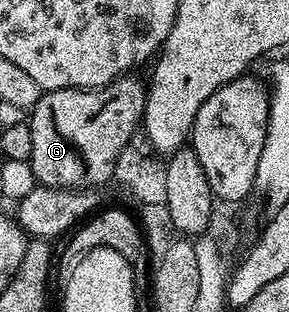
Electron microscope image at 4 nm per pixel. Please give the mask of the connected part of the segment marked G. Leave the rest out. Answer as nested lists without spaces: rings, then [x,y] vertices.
[[[125,74],[119,76],[116,80],[111,80],[109,84],[103,84],[100,88],[59,88],[53,92],[45,91],[38,98],[38,102],[30,109],[30,115],[27,117],[26,123],[30,126],[32,137],[34,138],[34,154],[31,158],[32,172],[36,175],[37,181],[40,184],[45,184],[51,188],[95,188],[99,189],[100,184],[104,184],[113,179],[115,174],[115,162],[122,150],[128,144],[133,143],[132,136],[141,127],[144,118],[144,107],[146,106],[146,98],[148,97],[148,90],[145,81],[139,80],[136,74]]]

